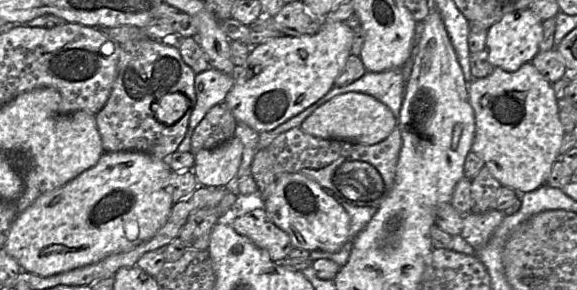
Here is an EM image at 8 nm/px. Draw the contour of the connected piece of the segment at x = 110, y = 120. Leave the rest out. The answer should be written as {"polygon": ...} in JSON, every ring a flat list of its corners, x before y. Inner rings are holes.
{"polygon":[[153,38,134,39,120,45,118,73,111,94,96,114,96,124,104,152,137,151,167,160,184,139,192,108,196,102,194,80,196,73,183,61,179,49],[181,92,190,100,190,107,184,116,172,125,161,123,152,110,152,104,166,93]]}

